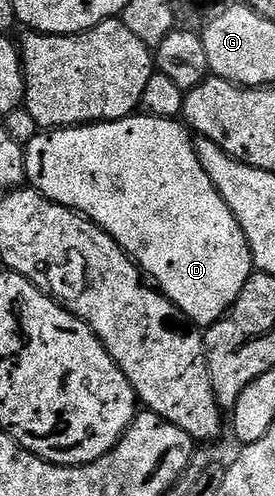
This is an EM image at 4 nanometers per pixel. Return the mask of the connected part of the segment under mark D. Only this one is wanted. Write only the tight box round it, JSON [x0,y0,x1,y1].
[25,114,255,330]

